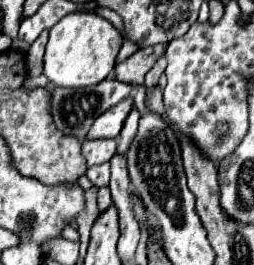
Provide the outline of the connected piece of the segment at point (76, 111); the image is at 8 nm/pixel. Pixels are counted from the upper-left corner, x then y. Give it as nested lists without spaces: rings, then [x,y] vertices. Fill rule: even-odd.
[[[106,78],[100,84],[88,86],[88,88],[60,88],[60,86],[54,86],[52,88],[52,100],[50,100],[50,114],[52,114],[56,130],[60,130],[62,134],[74,136],[74,138],[78,138],[78,140],[84,142],[86,134],[88,134],[88,130],[92,126],[92,122],[100,114],[104,114],[110,106],[114,106],[120,100],[128,98],[130,90],[132,88],[128,84],[118,82],[114,78]]]

